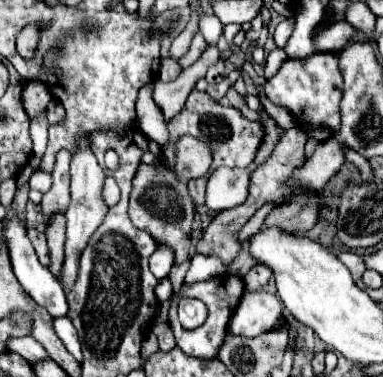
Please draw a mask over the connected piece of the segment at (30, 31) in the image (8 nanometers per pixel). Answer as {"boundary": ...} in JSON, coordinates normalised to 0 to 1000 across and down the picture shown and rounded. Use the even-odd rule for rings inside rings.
{"boundary":[[[68,69],[42,106],[47,138],[63,143],[63,154],[84,154],[89,149],[89,127],[99,111],[99,69]]]}

